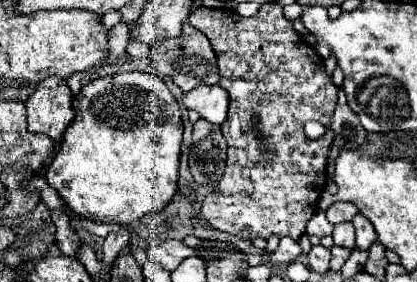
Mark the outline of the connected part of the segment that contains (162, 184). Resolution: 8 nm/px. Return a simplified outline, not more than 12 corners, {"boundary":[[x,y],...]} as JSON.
{"boundary":[[163,79],[89,81],[43,173],[71,211],[131,223],[177,189]]}

